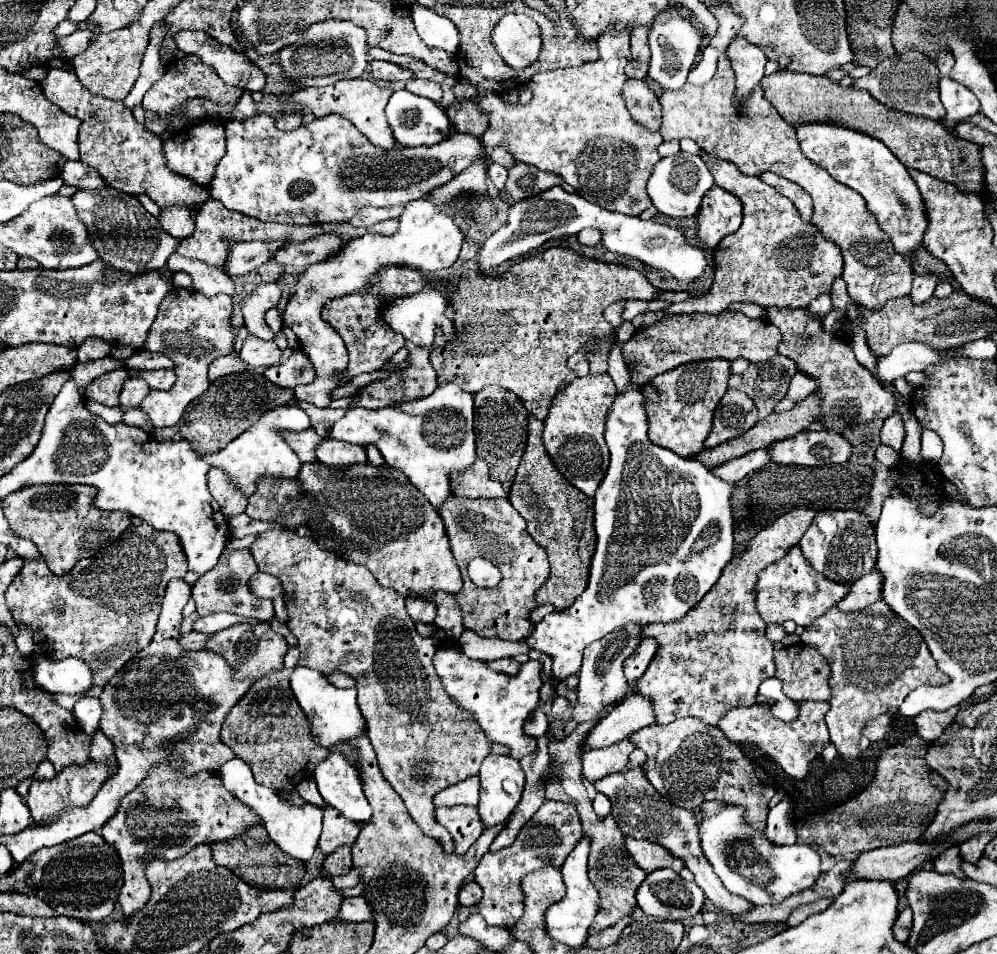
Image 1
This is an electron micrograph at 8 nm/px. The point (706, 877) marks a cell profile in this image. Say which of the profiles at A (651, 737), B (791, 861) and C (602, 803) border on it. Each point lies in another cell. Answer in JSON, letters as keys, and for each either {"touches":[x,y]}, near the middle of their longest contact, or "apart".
{"A":{"touches":[666,797]},"B":{"touches":[716,873]},"C":{"touches":[608,799]}}

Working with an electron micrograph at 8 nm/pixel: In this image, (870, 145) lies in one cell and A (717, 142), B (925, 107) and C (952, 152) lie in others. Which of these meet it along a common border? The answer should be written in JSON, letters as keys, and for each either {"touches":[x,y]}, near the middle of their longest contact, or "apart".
{"A":{"touches":[852,189]},"B":"apart","C":{"touches":[859,131]}}

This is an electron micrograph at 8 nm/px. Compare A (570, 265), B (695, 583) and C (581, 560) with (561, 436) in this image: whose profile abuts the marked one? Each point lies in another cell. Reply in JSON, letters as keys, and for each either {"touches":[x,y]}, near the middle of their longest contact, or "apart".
{"A":{"touches":[555,397]},"B":{"touches":[606,445]},"C":{"touches":[558,469]}}

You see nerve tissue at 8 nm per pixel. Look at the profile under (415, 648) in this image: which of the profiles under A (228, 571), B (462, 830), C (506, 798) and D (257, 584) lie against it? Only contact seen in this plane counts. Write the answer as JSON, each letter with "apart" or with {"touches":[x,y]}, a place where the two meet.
{"A":{"touches":[254,558]},"B":{"touches":[445,828]},"C":{"touches":[482,761]},"D":{"touches":[274,577]}}

